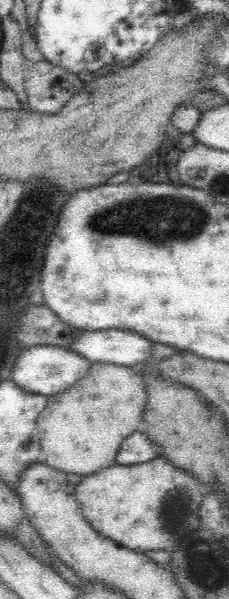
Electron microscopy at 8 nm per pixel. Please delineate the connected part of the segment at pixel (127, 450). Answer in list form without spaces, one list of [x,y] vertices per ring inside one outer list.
[[[139,427],[122,442],[118,455],[116,455],[116,463],[124,465],[140,464],[161,455],[162,447],[150,440],[148,434]]]

